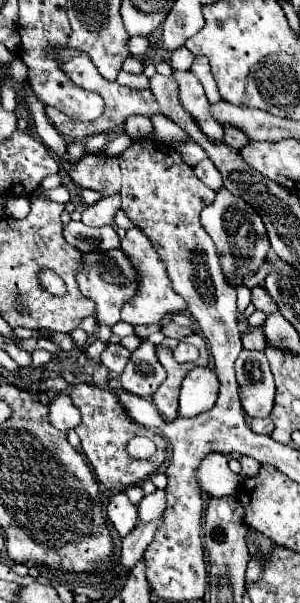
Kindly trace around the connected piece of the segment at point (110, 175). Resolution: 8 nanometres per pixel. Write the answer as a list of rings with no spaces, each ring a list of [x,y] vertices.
[[[104,152],[85,154],[73,168],[71,178],[89,190],[99,192],[101,196],[113,196],[121,190],[121,171],[117,157],[105,158]]]

